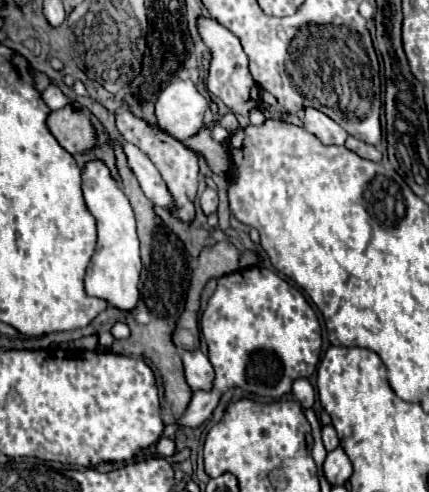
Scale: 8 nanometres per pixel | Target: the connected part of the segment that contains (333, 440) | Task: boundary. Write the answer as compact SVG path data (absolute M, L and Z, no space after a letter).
M329 424L329 426L323 426L321 428L321 436L323 436L323 444L327 448L327 452L335 450L339 446L339 438L337 438L337 430Z

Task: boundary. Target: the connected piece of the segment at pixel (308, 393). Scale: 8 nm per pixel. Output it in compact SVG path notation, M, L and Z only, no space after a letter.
M305 378L295 380L293 394L301 402L303 408L313 408L313 404L315 404L315 390L313 390L313 386L311 386L309 380L305 380Z

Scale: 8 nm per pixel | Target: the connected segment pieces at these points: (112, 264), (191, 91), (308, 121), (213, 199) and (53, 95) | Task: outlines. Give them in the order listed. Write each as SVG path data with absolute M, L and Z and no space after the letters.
M89 160L81 172L81 188L83 198L97 220L97 250L87 266L85 288L89 296L97 296L107 300L111 306L119 310L131 310L139 298L139 272L141 272L141 258L139 258L139 240L135 232L135 216L131 204L123 190L117 186L117 180L111 176L107 164L103 160Z
M177 80L177 82L169 84L161 92L159 102L155 104L155 116L157 116L159 128L167 130L171 136L175 136L179 140L189 140L191 136L199 134L199 130L203 128L205 110L207 110L207 100L203 94L199 94L199 90L195 88L195 84L191 80Z
M305 108L305 116L303 116L303 128L311 134L315 134L323 144L345 144L347 140L347 132L333 122L329 116L325 116L323 112L315 110L315 108Z
M205 188L205 192L199 198L199 204L201 204L205 216L209 216L211 212L217 212L217 190Z
M47 86L47 88L41 92L41 98L43 98L43 102L45 102L51 110L59 110L59 108L63 108L63 106L69 104L67 96L65 96L65 94L61 92L61 88L57 88L57 86Z

